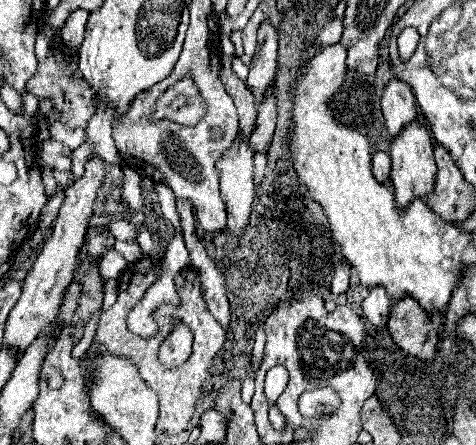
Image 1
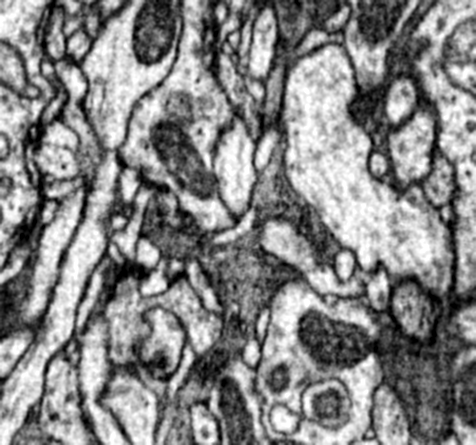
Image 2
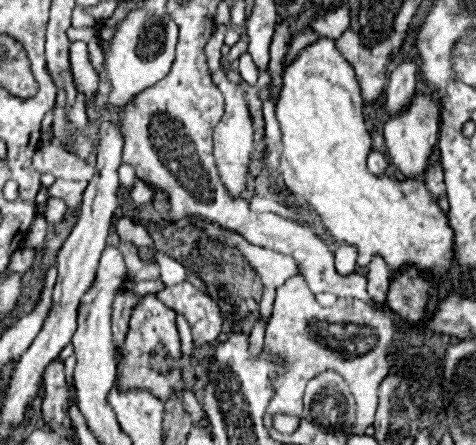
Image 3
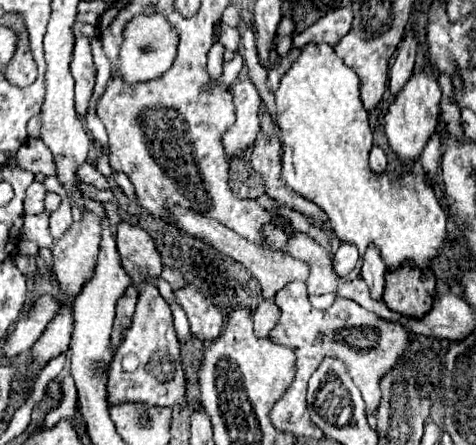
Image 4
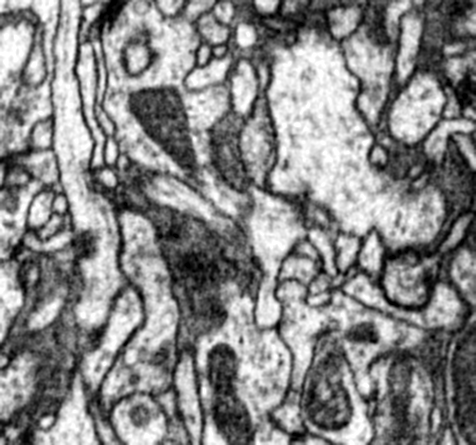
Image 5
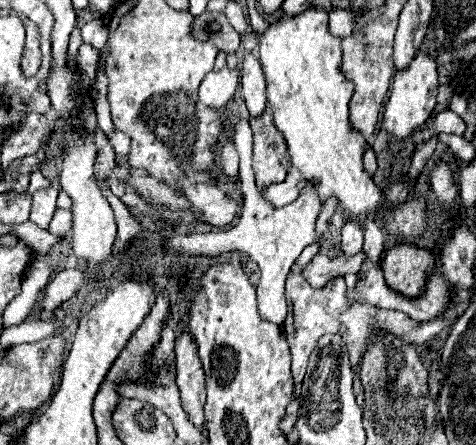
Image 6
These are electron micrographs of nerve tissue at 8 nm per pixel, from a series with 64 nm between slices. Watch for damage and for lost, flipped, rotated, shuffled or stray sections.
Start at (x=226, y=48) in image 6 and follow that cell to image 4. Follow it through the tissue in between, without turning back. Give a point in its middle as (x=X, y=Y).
(x=230, y=38)

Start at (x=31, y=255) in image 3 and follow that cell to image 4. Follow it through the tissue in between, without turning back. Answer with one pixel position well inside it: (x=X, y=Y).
(x=27, y=266)

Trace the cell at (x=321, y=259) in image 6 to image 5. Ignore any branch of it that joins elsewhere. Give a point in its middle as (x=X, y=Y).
(x=302, y=269)

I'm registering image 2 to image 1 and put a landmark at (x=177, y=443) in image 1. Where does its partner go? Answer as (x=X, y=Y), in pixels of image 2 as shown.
(x=175, y=443)

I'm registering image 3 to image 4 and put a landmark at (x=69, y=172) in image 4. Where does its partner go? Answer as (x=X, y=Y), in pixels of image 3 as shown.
(x=79, y=174)

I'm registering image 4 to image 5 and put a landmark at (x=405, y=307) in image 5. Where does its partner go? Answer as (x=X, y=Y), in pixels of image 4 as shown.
(x=405, y=310)

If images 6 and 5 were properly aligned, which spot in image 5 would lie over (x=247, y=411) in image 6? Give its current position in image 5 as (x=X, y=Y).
(x=245, y=403)

